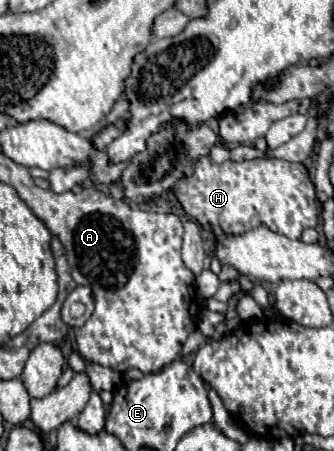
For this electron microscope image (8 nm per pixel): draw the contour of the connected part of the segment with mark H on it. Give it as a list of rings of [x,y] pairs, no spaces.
[[[202,156],[196,162],[196,174],[176,184],[176,196],[186,214],[202,226],[218,224],[226,234],[244,234],[256,226],[266,226],[288,238],[300,238],[306,228],[318,224],[316,190],[308,176],[306,166],[300,162],[256,158],[214,164],[208,156]]]

